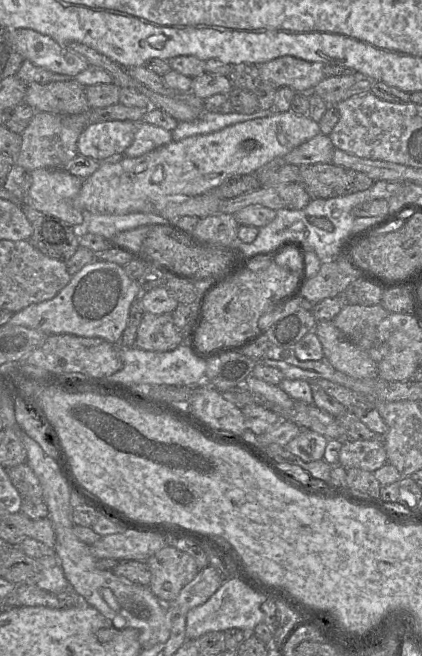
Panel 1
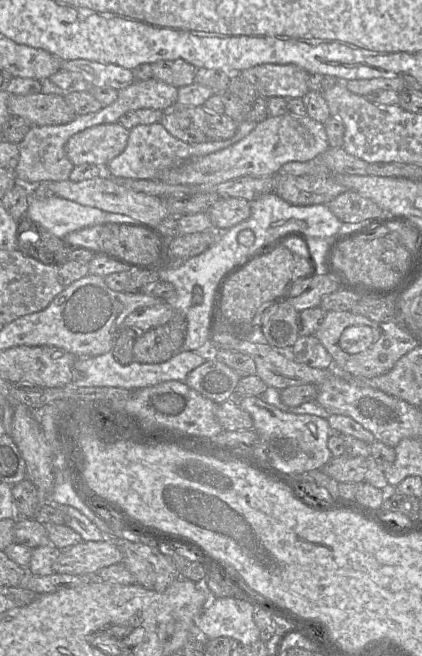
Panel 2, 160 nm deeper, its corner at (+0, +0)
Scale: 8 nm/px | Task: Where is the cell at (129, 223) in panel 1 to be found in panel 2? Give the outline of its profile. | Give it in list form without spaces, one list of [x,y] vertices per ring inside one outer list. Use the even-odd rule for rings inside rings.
[[[32,189],[28,216],[61,239],[71,232],[90,226],[137,222],[127,215],[81,205],[56,195],[33,197]]]

